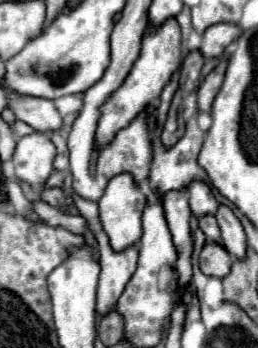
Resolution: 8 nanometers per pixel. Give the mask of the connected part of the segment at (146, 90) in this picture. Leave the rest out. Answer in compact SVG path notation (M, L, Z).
M174 17L166 19L162 25L146 27L146 31L142 35L142 49L140 49L138 59L134 61L134 67L130 69L124 83L106 99L104 105L100 105L100 119L98 119L98 129L96 129L96 137L94 137L92 161L90 161L92 173L96 169L96 159L98 159L98 153L102 151L102 147L106 147L120 129L128 127L130 121L134 121L138 113L146 111L154 103L154 99L160 97L160 93L162 93L164 85L170 81L172 73L180 67L180 61L182 61L180 37L182 37L180 25Z

